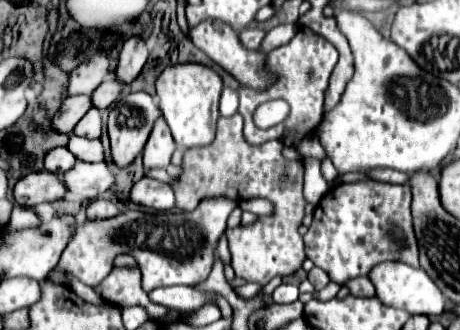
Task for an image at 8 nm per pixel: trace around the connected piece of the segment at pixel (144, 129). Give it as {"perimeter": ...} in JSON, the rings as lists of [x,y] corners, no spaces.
{"perimeter":[[[128,93],[122,99],[114,103],[108,115],[108,137],[110,137],[110,151],[112,151],[112,163],[116,167],[128,167],[136,155],[144,149],[148,135],[152,131],[154,121],[160,117],[160,109],[156,107],[154,99],[148,93]]]}

